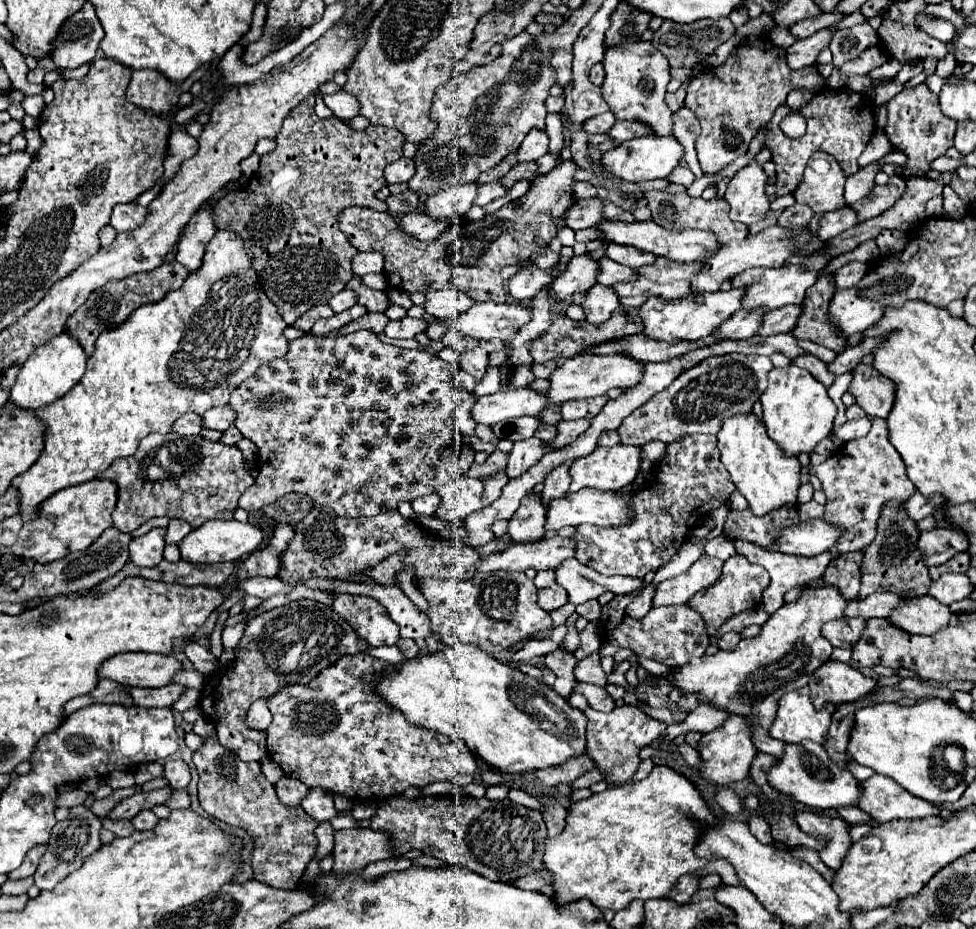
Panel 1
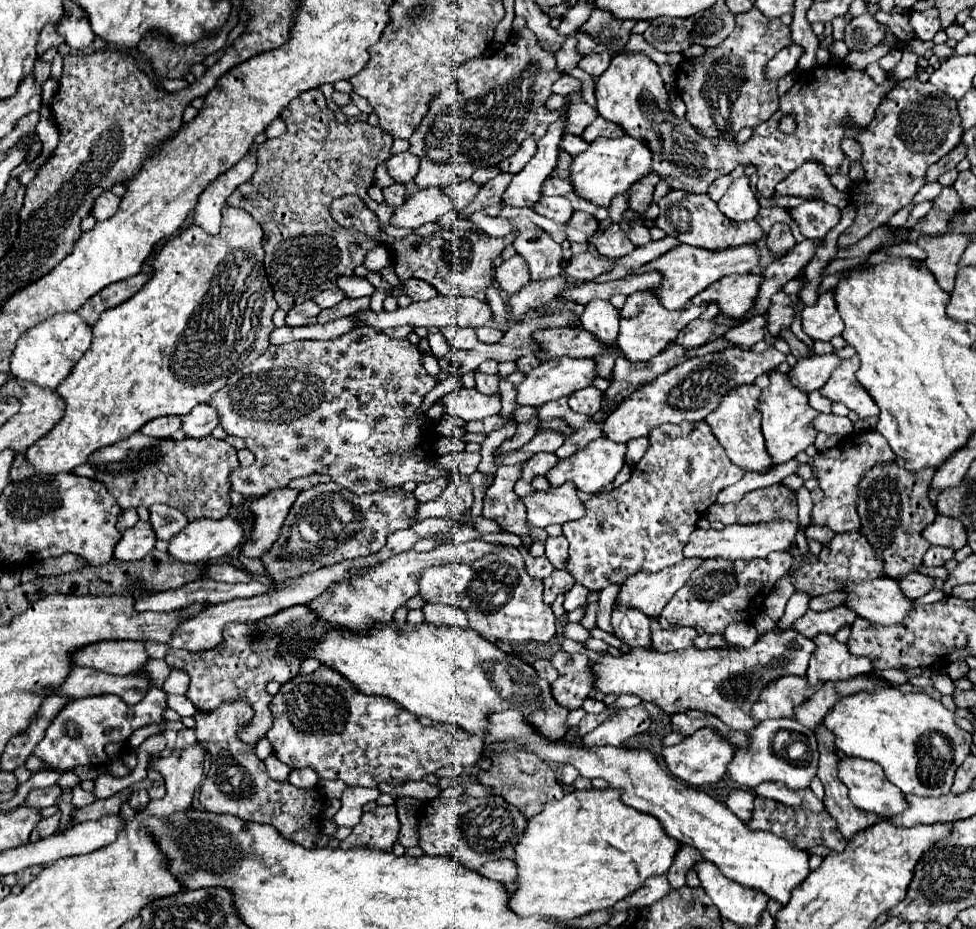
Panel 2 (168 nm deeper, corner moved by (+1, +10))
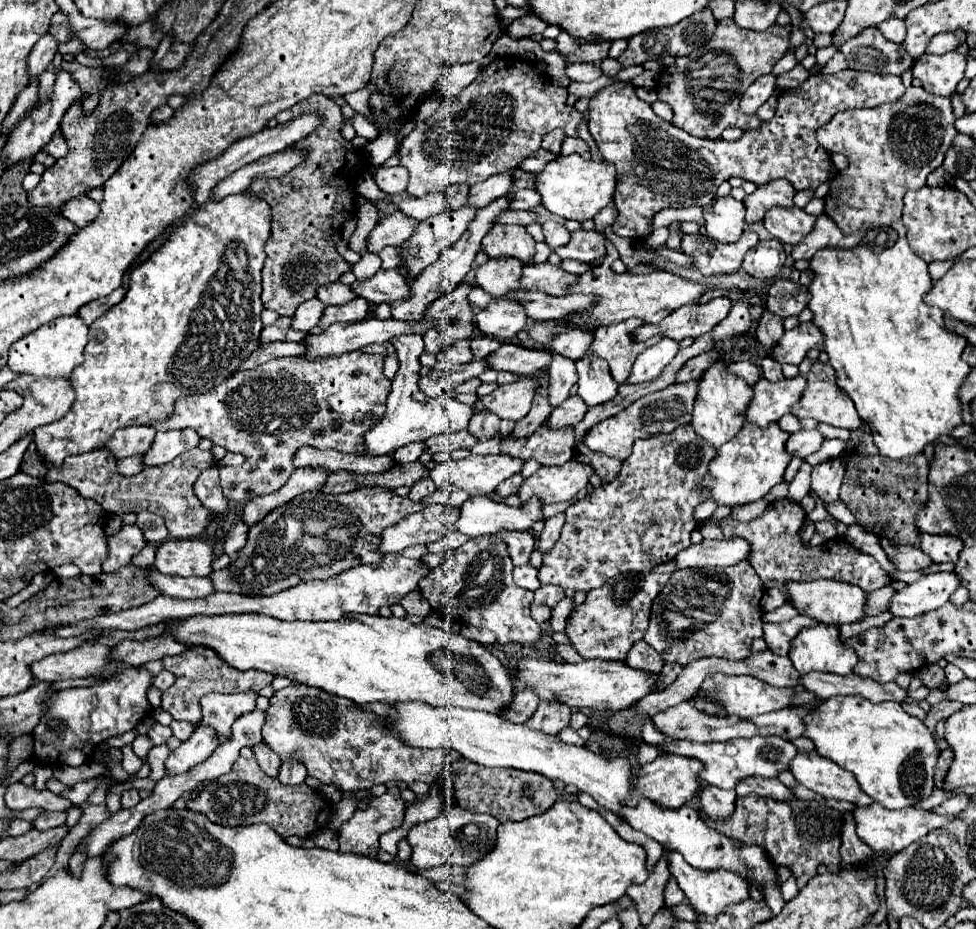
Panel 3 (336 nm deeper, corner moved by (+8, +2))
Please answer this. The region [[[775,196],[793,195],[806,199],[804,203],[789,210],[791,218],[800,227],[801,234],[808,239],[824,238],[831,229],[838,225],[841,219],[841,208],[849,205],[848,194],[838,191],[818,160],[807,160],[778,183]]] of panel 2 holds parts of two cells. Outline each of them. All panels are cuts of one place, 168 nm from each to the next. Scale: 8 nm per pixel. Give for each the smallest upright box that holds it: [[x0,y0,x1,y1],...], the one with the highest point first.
[[775,160,849,208],[789,199,841,239]]

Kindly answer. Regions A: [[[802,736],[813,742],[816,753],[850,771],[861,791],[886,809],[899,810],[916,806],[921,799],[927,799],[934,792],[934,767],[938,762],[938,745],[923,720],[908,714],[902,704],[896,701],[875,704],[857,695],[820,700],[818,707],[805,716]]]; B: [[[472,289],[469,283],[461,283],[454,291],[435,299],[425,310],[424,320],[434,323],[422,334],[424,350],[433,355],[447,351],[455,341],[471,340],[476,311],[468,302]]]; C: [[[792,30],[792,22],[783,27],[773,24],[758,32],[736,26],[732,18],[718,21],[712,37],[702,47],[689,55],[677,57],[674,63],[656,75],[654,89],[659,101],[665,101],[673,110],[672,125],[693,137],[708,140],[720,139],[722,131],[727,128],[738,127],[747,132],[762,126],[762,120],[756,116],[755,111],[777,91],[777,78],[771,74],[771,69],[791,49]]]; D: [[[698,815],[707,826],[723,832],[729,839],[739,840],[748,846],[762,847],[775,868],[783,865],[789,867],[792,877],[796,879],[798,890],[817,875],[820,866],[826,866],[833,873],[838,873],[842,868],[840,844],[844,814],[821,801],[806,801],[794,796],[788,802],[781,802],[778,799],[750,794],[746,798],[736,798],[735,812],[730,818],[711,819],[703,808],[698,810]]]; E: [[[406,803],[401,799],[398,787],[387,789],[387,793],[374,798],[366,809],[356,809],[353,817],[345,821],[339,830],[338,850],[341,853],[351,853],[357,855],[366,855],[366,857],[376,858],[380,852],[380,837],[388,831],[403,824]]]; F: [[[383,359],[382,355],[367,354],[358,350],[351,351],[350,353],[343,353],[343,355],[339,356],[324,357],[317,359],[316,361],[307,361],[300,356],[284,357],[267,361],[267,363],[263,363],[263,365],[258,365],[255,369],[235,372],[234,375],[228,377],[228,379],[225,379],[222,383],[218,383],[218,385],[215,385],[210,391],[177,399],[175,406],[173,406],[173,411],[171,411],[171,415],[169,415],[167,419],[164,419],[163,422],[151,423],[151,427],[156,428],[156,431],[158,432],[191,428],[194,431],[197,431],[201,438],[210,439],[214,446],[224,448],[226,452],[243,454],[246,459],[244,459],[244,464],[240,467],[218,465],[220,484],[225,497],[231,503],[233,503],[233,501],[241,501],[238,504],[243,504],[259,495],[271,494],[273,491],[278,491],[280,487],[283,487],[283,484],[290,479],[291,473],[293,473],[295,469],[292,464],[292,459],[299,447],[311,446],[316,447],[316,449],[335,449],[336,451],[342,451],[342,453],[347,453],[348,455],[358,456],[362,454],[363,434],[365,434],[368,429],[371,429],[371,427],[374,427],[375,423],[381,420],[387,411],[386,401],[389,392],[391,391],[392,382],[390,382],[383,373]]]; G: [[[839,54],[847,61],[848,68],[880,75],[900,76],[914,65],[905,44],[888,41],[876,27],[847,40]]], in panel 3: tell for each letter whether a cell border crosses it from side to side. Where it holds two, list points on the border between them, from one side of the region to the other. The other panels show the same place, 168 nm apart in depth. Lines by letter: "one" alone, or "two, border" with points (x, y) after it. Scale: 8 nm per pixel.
A: one
B: one
C: two, border (770, 74), (763, 74), (741, 93), (738, 108), (745, 114), (754, 114)
D: one
E: one
F: one
G: one

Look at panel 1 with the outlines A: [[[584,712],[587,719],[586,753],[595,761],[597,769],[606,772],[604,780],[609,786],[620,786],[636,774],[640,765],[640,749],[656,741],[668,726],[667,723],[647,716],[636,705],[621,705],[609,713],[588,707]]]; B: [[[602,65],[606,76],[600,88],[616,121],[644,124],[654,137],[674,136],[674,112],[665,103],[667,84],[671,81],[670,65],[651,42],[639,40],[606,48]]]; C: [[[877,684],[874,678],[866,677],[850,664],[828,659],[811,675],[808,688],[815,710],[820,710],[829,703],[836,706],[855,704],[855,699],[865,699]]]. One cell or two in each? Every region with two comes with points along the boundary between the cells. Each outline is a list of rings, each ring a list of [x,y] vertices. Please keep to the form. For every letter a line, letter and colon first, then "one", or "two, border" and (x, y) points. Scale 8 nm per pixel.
A: one
B: one
C: one

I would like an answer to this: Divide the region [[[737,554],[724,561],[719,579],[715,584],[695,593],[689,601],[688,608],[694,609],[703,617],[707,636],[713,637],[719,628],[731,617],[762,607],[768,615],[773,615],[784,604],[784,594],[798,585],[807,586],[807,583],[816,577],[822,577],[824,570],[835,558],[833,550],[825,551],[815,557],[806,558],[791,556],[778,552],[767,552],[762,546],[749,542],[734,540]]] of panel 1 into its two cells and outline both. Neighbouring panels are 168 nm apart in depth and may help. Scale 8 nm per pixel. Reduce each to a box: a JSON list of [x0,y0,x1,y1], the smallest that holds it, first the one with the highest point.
[[734,540,835,615],[686,554,771,638]]

